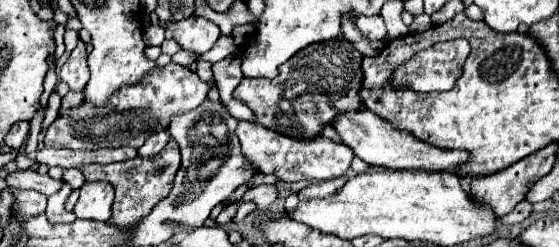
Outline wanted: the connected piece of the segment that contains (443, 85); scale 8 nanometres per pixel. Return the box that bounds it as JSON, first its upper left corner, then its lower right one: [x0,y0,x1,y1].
[392,38,470,92]

